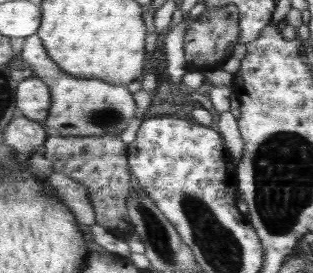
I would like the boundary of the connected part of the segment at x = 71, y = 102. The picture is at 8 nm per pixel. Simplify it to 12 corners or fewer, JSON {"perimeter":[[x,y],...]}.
{"perimeter":[[28,35],[20,57],[50,87],[44,126],[120,136],[136,117],[126,85],[78,78]]}

